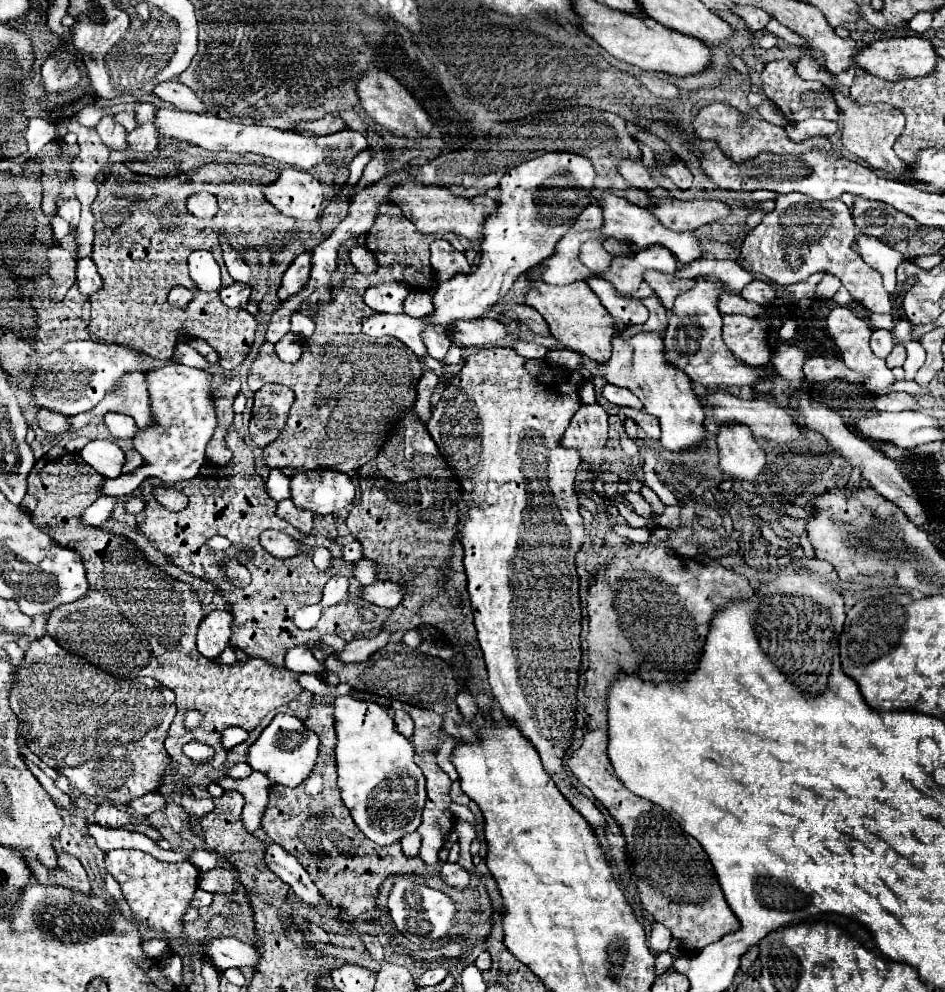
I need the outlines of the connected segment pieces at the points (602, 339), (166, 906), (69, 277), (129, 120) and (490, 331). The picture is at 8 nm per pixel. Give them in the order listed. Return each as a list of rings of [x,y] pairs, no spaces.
[[[542,265],[534,267],[534,271],[528,273],[528,279],[534,285],[534,289],[528,291],[526,305],[534,307],[546,319],[550,333],[558,343],[590,357],[596,363],[606,363],[610,359],[610,349],[612,349],[610,345],[610,337],[614,333],[612,315],[606,311],[606,307],[600,303],[600,299],[584,281],[576,281],[566,287],[554,287],[540,281],[540,271]]]
[[[116,849],[106,853],[106,869],[120,883],[122,895],[128,901],[134,917],[144,925],[166,933],[172,941],[180,941],[182,915],[190,907],[190,899],[198,887],[200,871],[190,863],[164,863],[136,849]]]
[[[52,245],[46,253],[48,257],[48,277],[52,279],[52,301],[62,301],[66,291],[74,285],[74,271],[76,271],[76,259],[70,255],[70,251],[62,249],[60,245]]]
[[[130,111],[130,113],[116,113],[116,121],[120,125],[124,125],[126,131],[134,131],[138,127],[138,121],[136,121],[136,111]]]
[[[458,319],[452,323],[452,341],[460,347],[482,347],[506,337],[506,325],[494,319]]]

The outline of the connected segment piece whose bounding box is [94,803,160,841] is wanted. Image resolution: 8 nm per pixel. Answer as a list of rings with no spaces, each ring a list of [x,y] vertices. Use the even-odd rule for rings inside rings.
[[[102,803],[102,805],[96,809],[96,813],[94,813],[94,823],[96,823],[96,825],[102,825],[102,827],[114,827],[114,829],[118,829],[118,827],[128,829],[128,831],[134,831],[134,829],[136,829],[136,833],[148,835],[148,837],[154,839],[154,841],[160,839],[160,833],[158,833],[154,827],[146,825],[142,819],[136,819],[136,817],[132,817],[132,815],[128,815],[128,813],[122,813],[120,809],[116,809],[116,807],[110,805],[110,803]]]

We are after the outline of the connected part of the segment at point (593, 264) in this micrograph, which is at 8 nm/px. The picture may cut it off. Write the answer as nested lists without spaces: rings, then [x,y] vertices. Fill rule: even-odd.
[[[591,239],[582,245],[579,258],[594,273],[608,270],[612,261],[612,256],[604,250],[602,242],[597,239]]]

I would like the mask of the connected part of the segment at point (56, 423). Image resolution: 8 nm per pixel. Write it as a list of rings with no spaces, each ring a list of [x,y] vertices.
[[[38,411],[36,423],[40,425],[40,429],[58,435],[68,429],[70,419],[64,419],[64,415],[56,415],[56,411]]]

